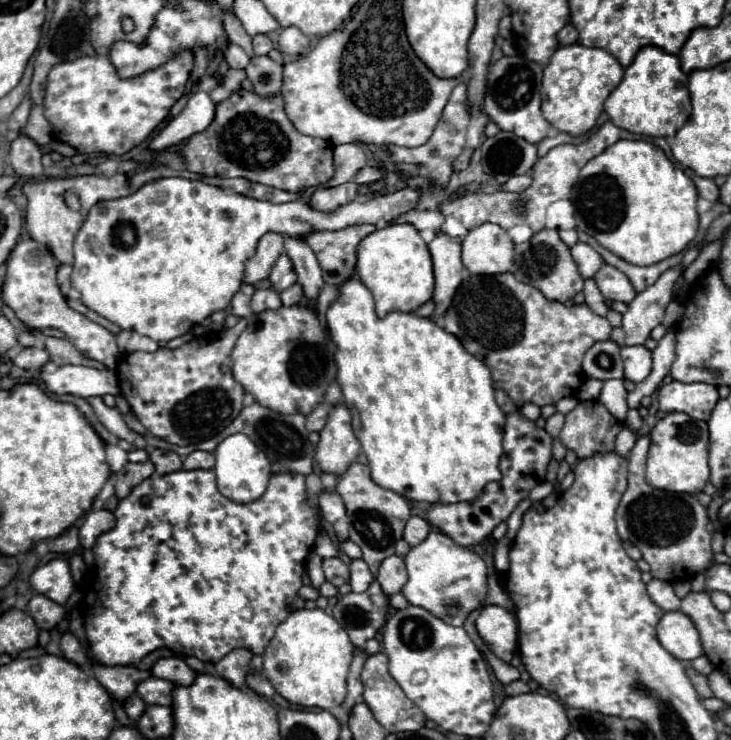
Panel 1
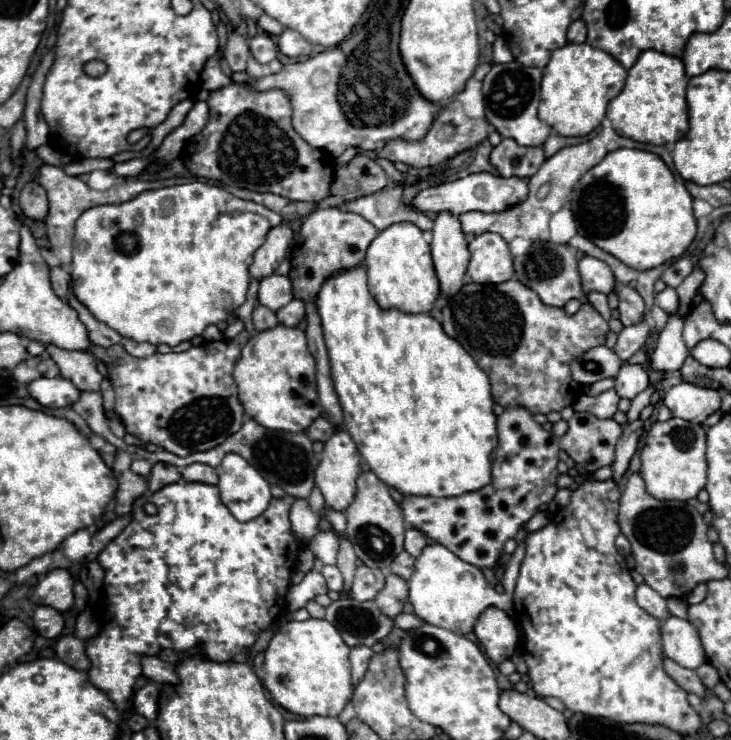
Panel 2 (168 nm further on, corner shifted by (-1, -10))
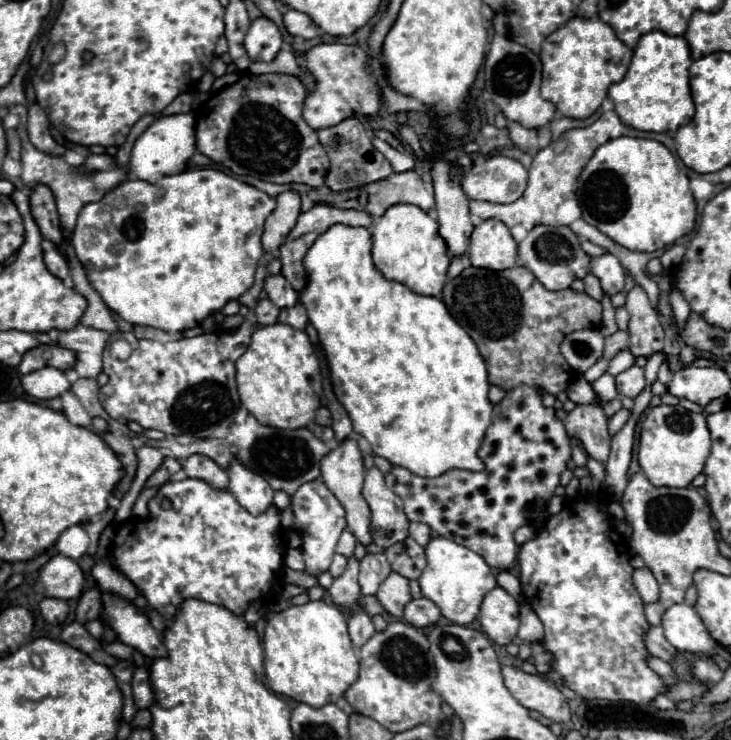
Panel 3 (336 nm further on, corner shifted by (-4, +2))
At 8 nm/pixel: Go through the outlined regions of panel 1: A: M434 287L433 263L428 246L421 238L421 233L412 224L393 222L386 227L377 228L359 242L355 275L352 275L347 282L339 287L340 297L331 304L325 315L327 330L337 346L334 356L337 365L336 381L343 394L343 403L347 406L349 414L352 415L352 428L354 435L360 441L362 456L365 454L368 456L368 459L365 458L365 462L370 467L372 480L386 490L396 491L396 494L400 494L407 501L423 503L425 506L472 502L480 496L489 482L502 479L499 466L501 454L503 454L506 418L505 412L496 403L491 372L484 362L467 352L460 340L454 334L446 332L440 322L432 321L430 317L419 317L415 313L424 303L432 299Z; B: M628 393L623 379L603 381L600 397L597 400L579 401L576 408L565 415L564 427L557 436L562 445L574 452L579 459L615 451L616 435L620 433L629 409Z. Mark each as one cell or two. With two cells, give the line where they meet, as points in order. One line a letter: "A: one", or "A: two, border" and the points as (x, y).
A: two, border (355, 275), (371, 294), (374, 310), (378, 317), (383, 317), (390, 311), (414, 313)
B: two, border (596, 401), (599, 401), (621, 423)

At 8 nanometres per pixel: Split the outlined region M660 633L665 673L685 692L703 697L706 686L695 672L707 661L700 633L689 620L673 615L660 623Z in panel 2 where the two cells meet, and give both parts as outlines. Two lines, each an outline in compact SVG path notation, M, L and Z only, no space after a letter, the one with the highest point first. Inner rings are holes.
M671 615L660 623L660 633L664 657L692 670L707 661L700 633L689 620Z
M663 657L663 668L665 673L676 682L678 686L683 688L685 692L694 692L697 696L703 697L706 692L706 686L701 682L695 670L683 668L674 660Z

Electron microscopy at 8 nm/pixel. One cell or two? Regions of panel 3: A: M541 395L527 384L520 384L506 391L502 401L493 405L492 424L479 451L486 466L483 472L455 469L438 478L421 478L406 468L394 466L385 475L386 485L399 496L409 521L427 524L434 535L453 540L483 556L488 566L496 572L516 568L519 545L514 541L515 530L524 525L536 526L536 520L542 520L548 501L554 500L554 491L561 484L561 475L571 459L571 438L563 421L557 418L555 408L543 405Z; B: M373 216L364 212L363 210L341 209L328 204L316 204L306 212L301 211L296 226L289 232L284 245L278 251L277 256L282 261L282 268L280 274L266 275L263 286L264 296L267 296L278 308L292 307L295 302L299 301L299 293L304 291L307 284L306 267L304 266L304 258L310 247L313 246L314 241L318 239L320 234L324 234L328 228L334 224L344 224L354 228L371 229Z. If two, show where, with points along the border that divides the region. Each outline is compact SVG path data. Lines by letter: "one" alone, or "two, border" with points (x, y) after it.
A: one
B: two, border (281, 272), (281, 275), (298, 293)

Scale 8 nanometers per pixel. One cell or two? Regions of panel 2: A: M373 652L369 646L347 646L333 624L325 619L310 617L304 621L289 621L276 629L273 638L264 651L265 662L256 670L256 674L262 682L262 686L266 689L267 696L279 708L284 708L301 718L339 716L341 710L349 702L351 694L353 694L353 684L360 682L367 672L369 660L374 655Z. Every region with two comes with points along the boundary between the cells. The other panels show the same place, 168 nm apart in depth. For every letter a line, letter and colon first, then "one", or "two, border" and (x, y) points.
A: two, border (350, 647), (349, 663), (353, 683)

